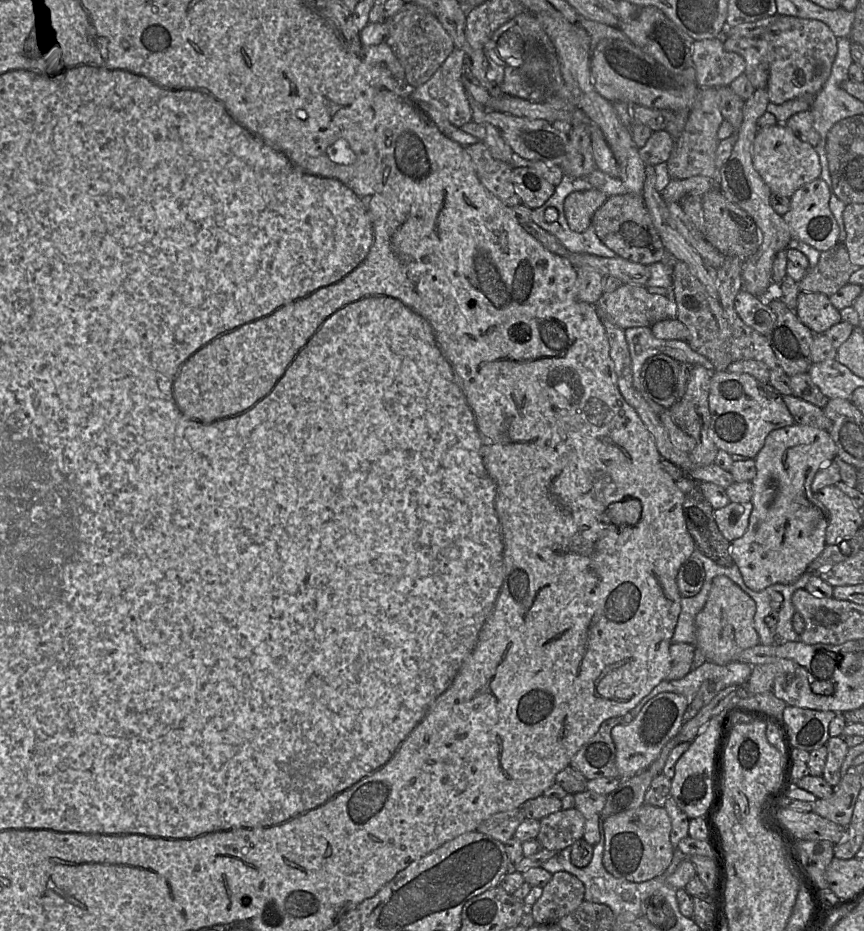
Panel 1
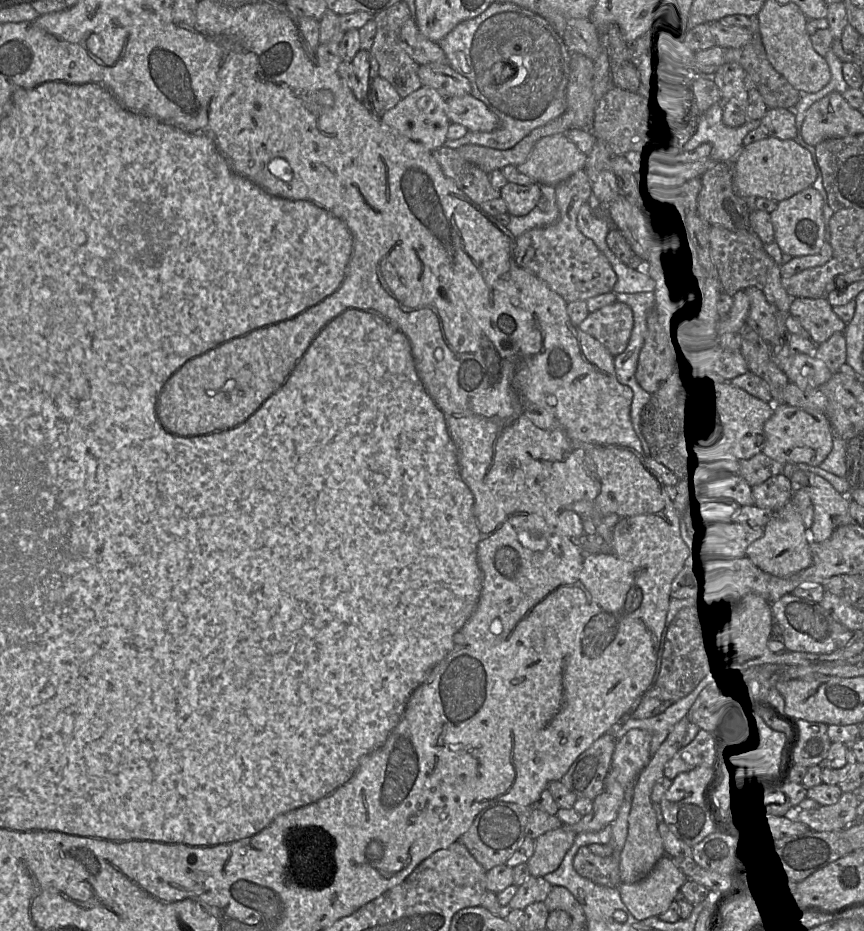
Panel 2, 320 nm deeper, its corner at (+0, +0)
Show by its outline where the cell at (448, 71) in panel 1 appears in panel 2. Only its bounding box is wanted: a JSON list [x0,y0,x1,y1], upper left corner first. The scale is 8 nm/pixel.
[380,87,450,150]

